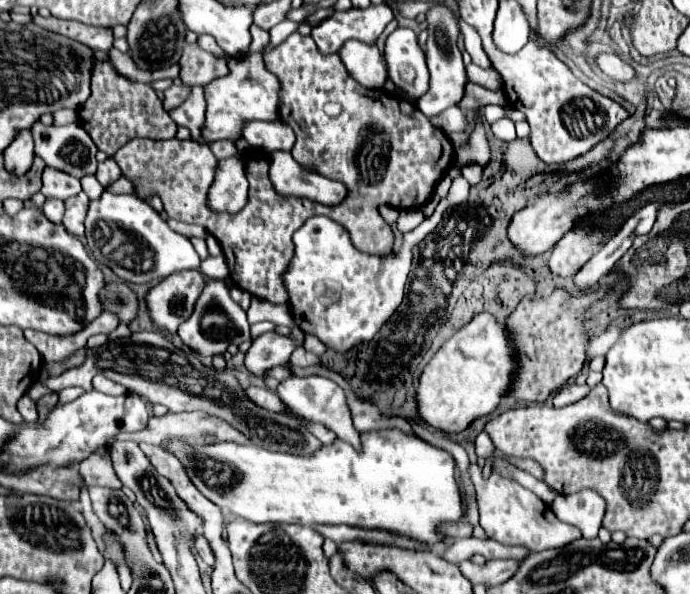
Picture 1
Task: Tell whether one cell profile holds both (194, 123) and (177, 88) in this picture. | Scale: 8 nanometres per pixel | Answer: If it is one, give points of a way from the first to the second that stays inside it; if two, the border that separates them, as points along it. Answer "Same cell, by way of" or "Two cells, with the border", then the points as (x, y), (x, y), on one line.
Two cells, with the border (170, 113), (174, 108), (178, 108), (178, 106), (181, 106), (188, 100), (192, 86)

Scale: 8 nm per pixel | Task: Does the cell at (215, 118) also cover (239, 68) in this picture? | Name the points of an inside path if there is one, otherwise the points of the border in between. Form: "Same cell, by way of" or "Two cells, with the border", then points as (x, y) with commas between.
Same cell, by way of (211, 115)

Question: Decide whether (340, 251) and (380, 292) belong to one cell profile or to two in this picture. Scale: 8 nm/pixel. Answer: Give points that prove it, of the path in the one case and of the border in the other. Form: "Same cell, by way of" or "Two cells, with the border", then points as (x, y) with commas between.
Same cell, by way of (347, 260), (339, 275), (353, 286)

